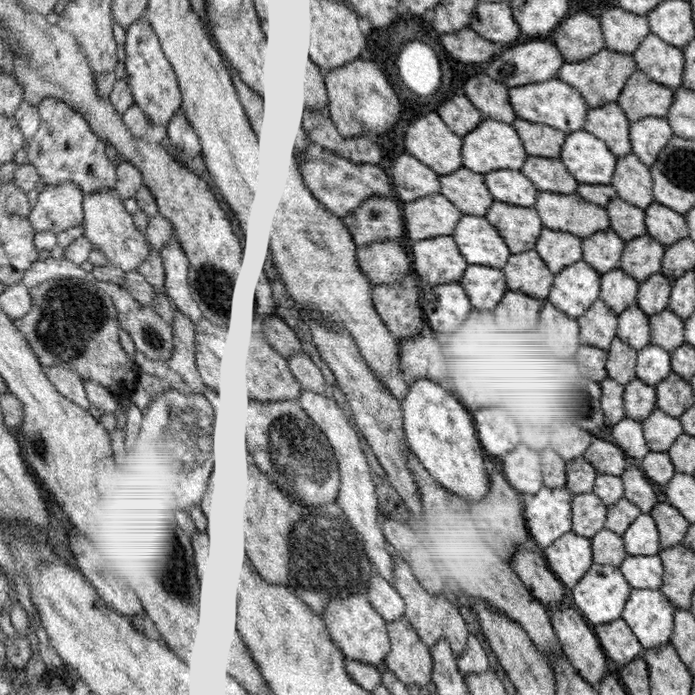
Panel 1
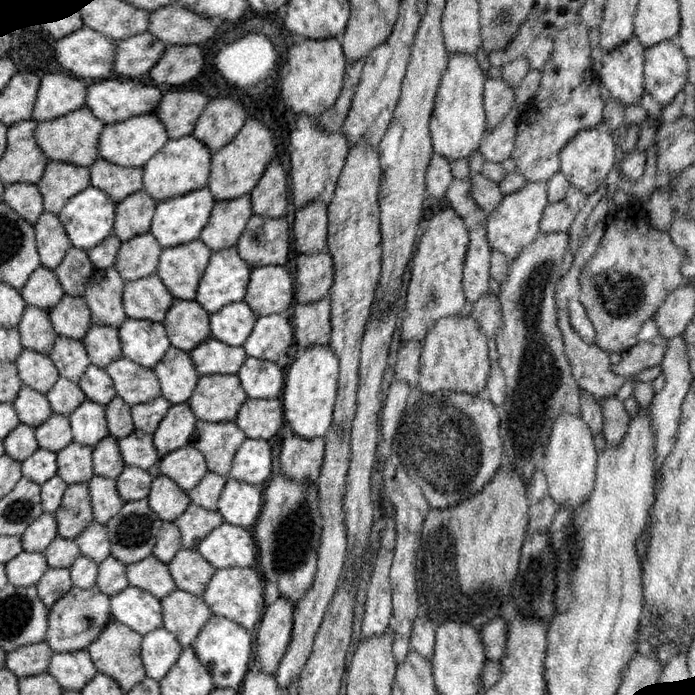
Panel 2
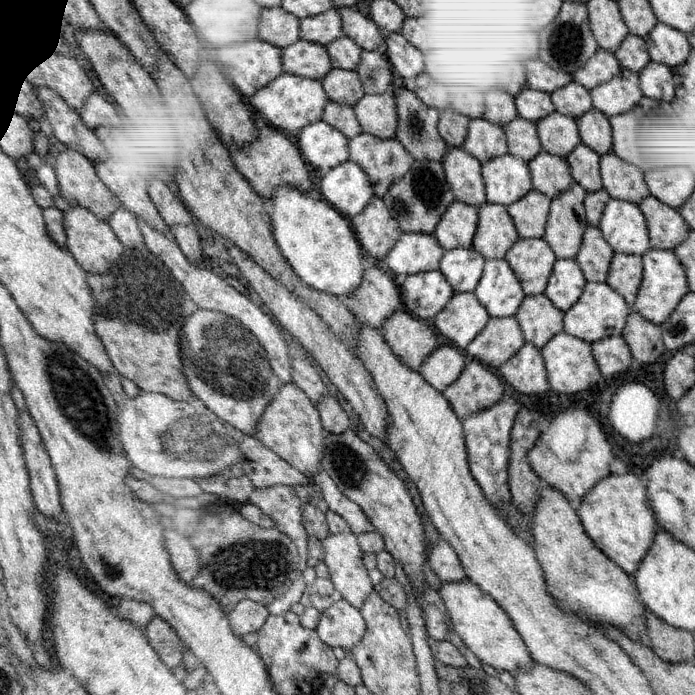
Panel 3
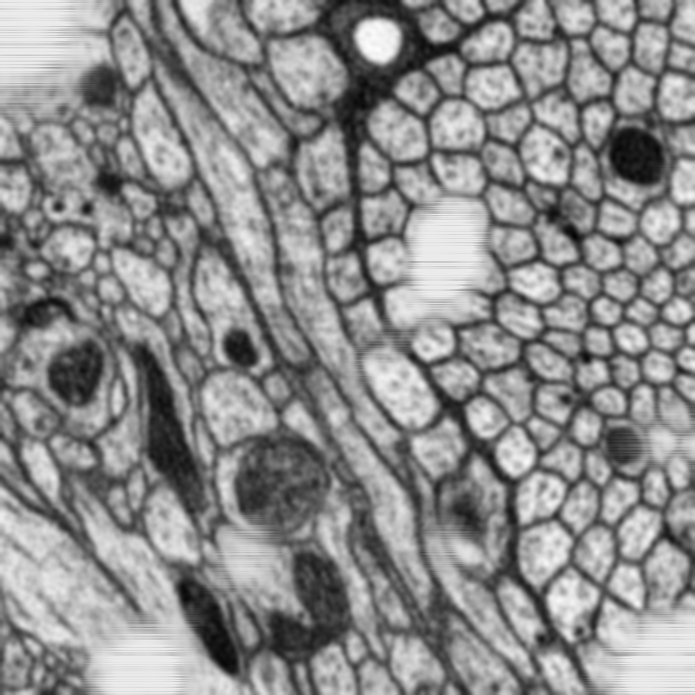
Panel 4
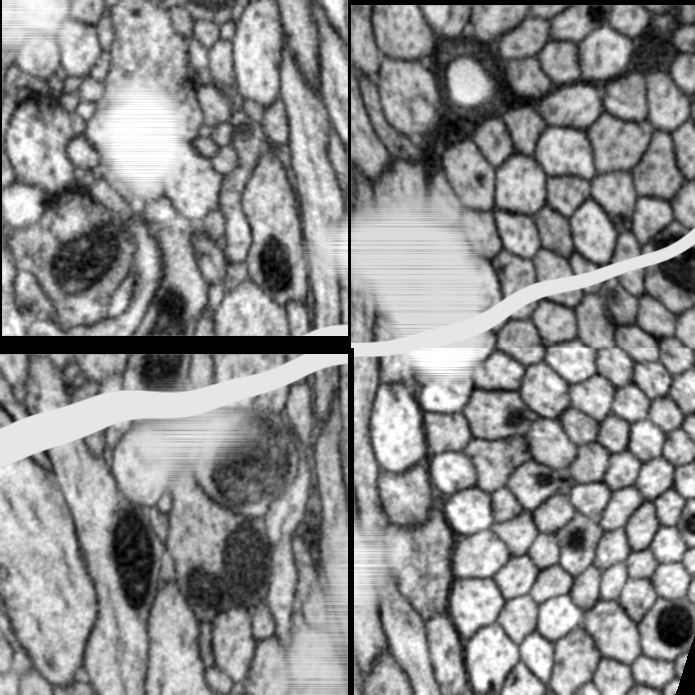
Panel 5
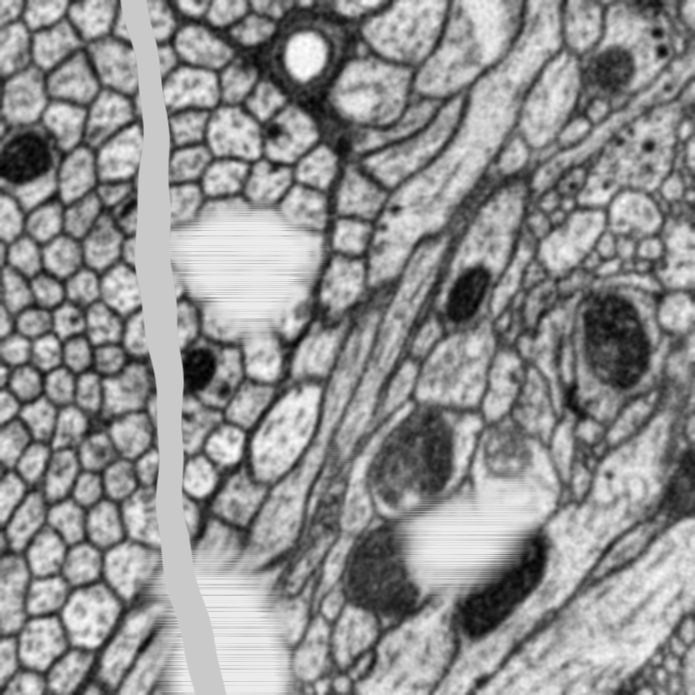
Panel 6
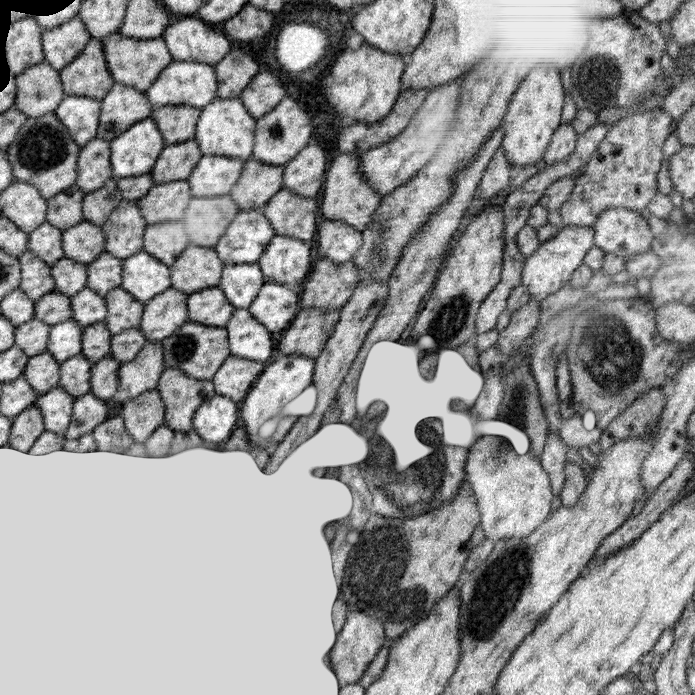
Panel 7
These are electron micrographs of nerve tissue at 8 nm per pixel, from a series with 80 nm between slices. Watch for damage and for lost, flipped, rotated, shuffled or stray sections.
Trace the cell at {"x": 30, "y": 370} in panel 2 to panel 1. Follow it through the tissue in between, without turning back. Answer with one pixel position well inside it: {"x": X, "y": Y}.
{"x": 682, "y": 293}

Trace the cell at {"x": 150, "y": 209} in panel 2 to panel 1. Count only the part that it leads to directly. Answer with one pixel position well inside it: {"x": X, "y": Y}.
{"x": 546, "y": 174}

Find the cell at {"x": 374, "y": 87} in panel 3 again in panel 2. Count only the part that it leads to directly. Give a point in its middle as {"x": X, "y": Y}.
{"x": 167, "y": 500}

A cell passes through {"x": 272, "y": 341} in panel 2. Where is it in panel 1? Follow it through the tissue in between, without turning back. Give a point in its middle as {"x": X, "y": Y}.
{"x": 445, "y": 307}

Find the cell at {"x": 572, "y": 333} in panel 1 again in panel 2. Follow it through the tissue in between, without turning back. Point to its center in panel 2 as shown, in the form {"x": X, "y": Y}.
{"x": 176, "y": 375}

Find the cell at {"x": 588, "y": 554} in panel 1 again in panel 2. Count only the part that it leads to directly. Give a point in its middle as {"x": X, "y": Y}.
{"x": 237, "y": 593}

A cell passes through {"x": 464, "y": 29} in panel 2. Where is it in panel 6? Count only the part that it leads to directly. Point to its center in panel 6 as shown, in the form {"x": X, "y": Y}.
{"x": 584, "y": 21}

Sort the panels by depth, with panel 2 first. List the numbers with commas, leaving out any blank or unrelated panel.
2, 4, 5, 7, 6, 3, 1

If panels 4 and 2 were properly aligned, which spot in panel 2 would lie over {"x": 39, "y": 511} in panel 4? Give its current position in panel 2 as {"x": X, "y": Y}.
{"x": 692, "y": 395}

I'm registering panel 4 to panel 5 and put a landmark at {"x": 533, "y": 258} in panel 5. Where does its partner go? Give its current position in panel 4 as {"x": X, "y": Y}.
{"x": 488, "y": 197}

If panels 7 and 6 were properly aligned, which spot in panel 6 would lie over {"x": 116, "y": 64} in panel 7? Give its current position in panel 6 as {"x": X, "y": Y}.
{"x": 111, "y": 66}

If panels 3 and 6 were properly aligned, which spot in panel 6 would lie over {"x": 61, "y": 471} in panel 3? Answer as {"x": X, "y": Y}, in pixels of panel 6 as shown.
{"x": 598, "y": 547}

